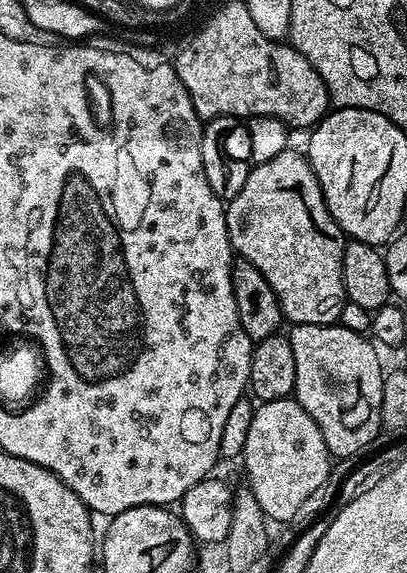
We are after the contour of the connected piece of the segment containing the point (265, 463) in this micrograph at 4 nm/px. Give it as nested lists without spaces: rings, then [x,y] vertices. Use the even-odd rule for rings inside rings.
[[[293,397],[255,406],[240,463],[246,466],[245,482],[270,521],[292,518],[332,475],[332,456],[316,421]]]

